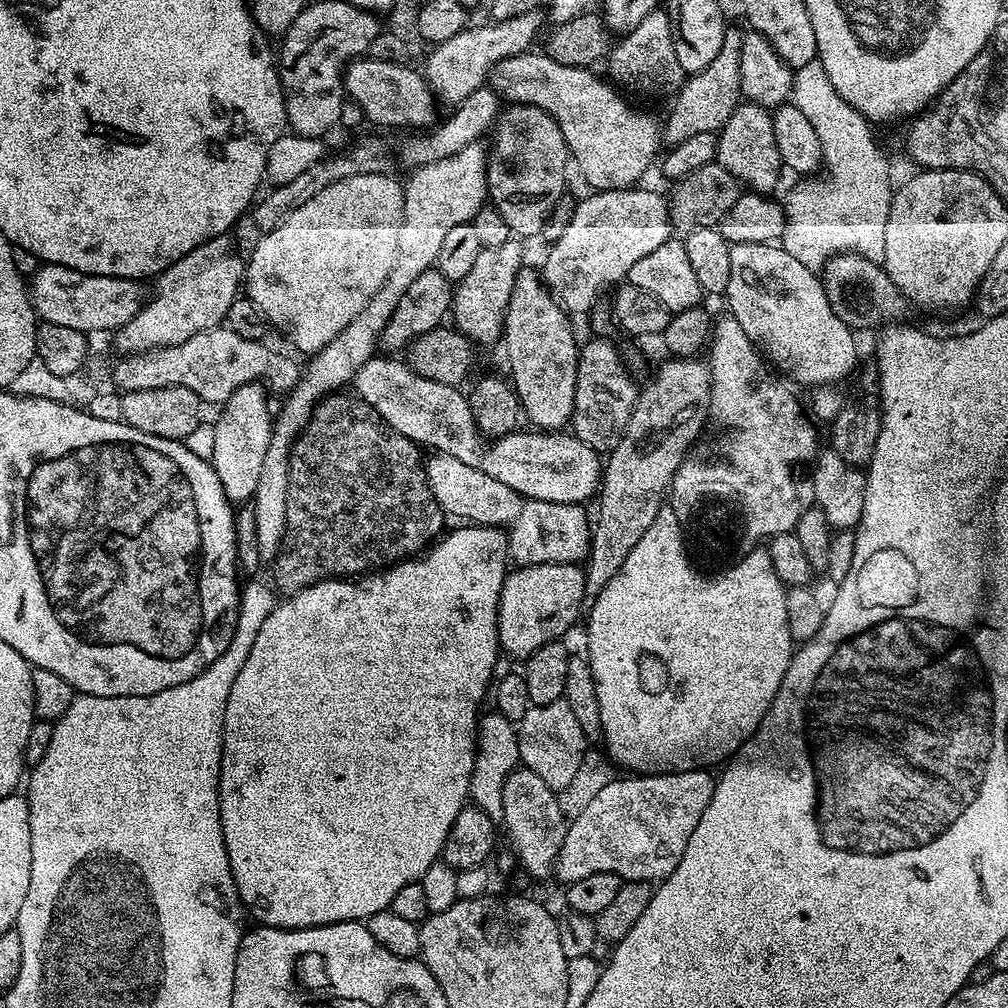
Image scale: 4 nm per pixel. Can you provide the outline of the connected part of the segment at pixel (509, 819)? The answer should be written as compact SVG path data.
M517 766L506 778L506 786L502 788L502 828L508 831L512 844L517 848L515 859L536 880L551 877L556 870L558 850L562 850L562 842L566 838L569 821L564 820L564 812L560 809L557 793L534 770L527 766Z

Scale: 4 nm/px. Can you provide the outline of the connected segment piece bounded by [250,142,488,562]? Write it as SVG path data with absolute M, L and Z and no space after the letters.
M480 142L470 144L461 152L450 154L450 158L442 158L438 162L422 164L411 173L412 177L406 180L404 184L404 213L402 214L402 226L398 226L398 255L394 258L390 274L379 281L378 287L380 289L376 293L373 291L368 296L362 314L358 314L358 318L354 318L354 322L350 322L350 326L346 326L346 330L342 330L342 334L338 334L321 352L315 353L309 359L312 361L309 362L308 368L306 364L306 367L301 371L300 379L297 380L290 395L285 399L289 400L285 402L280 415L278 413L275 415L273 430L250 506L250 510L255 516L261 561L273 561L280 551L281 542L284 540L286 498L289 496L289 462L292 448L297 437L301 435L308 424L313 412L316 411L316 405L329 394L343 389L340 388L343 384L345 386L351 385L353 378L356 377L356 371L370 357L377 355L380 335L386 326L386 322L390 322L390 314L394 314L395 308L398 307L398 301L402 298L402 294L406 294L406 290L414 282L414 278L418 278L418 274L422 274L427 268L435 265L438 250L442 250L442 241L446 239L447 232L454 230L454 226L471 222L478 214L478 210L485 207L488 200L488 153L485 145L482 145L483 143Z

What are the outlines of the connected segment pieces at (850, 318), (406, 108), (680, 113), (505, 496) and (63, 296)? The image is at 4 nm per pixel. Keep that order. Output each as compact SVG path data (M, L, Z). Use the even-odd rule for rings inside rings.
M840 252L826 261L822 269L822 279L834 314L853 330L876 330L887 326L899 321L903 317L900 315L910 308L910 301L900 292L898 286L894 286L886 270L877 261L867 260L856 252Z
M356 58L344 69L344 91L362 110L365 121L384 128L424 130L438 120L438 101L423 71L408 68L407 63L378 62L371 58Z
M725 31L722 50L714 57L714 62L706 66L706 70L693 72L680 85L675 93L676 101L668 112L668 121L663 121L662 136L669 145L678 142L686 142L693 134L703 132L719 133L724 123L734 114L736 105L741 103L742 93L740 91L740 63L742 62L743 35L738 31Z
M432 454L426 460L428 485L440 508L449 516L461 516L473 520L476 526L498 526L508 528L506 547L508 555L517 565L530 564L574 564L583 561L590 551L592 531L590 516L579 504L555 504L541 500L525 500L506 482L482 474L466 462L443 454Z
M41 263L40 269L30 277L30 299L32 309L45 324L70 326L70 330L78 330L85 334L93 334L92 332L112 334L130 322L130 318L134 318L134 314L138 314L138 310L146 299L144 287L145 285L139 280L123 280L117 276L91 276L61 264Z

